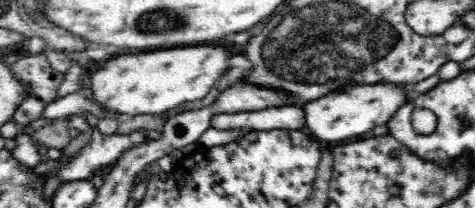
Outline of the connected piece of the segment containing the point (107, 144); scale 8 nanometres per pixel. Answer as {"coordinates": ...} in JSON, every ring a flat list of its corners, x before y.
{"coordinates":[[85,115,88,124,92,125,92,142,86,145,68,163,57,170,58,177,63,182,86,179,90,173,104,173,129,148,140,146,147,141,146,135,134,132,130,135,101,135,97,124,100,119,92,115]]}

